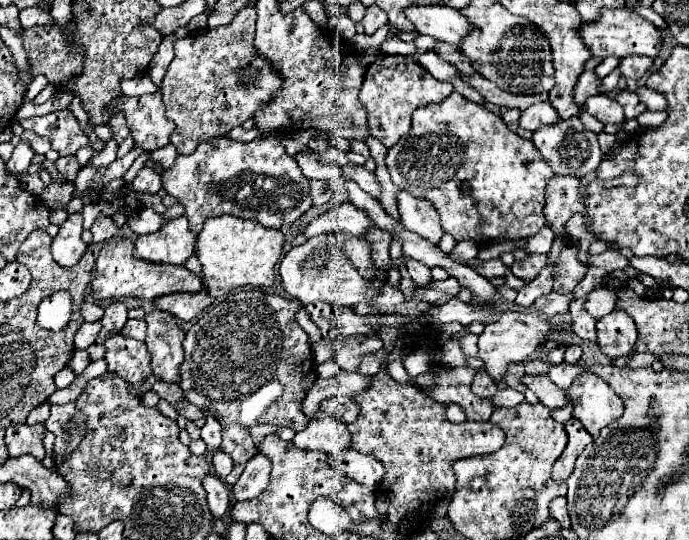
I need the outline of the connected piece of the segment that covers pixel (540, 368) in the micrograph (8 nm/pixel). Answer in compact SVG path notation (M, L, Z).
M531 359L525 363L525 373L539 375L539 373L547 373L547 371L549 371L549 363L545 363L541 359Z

